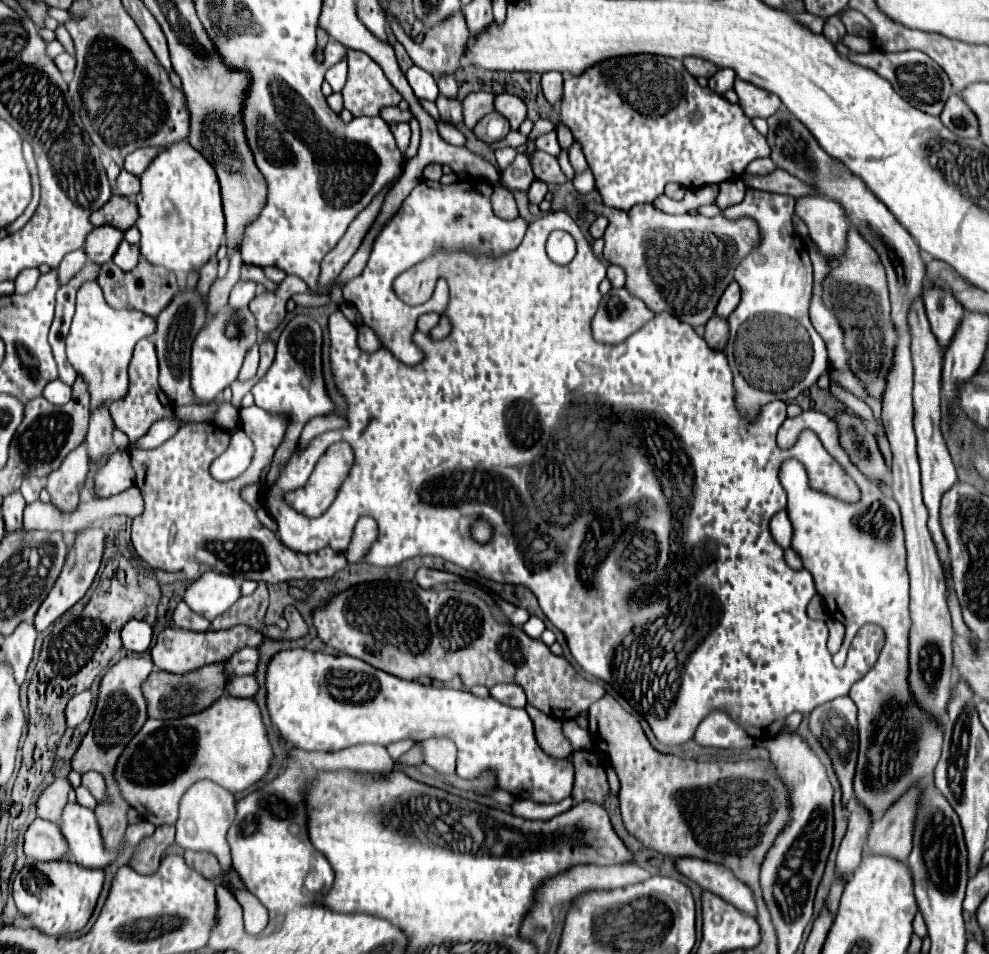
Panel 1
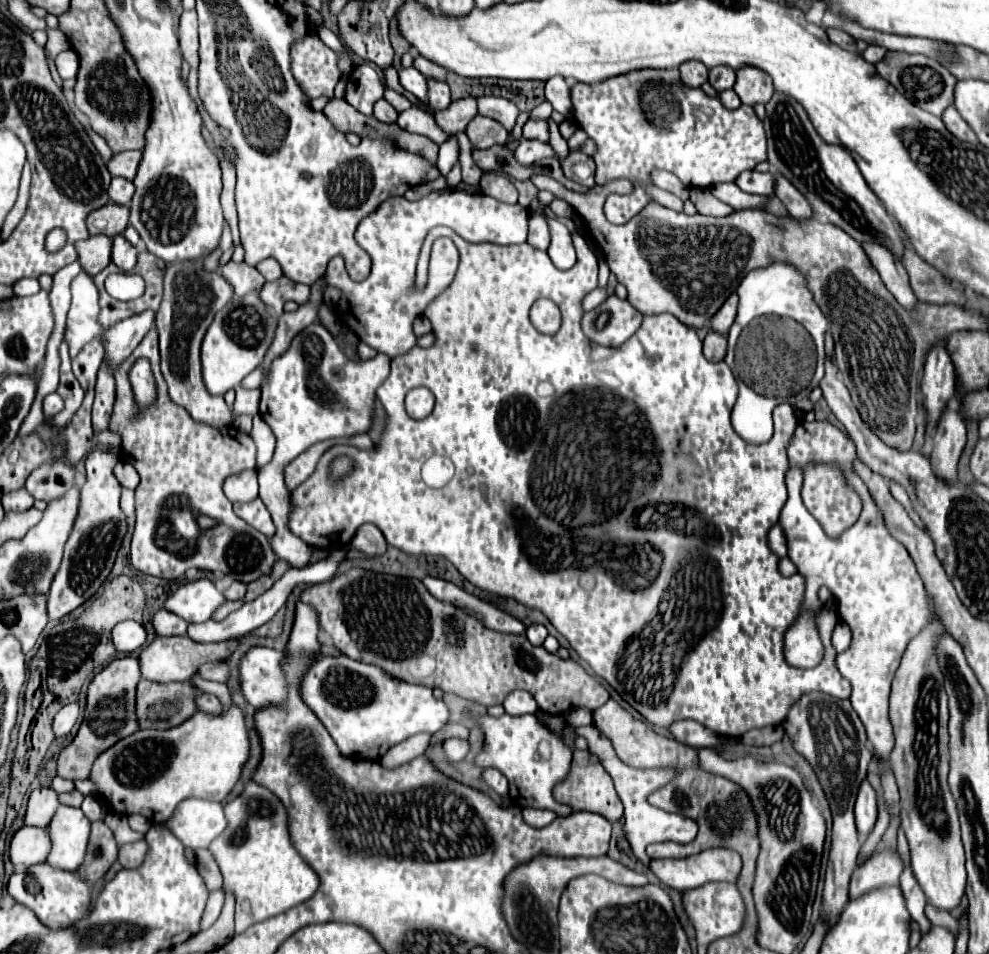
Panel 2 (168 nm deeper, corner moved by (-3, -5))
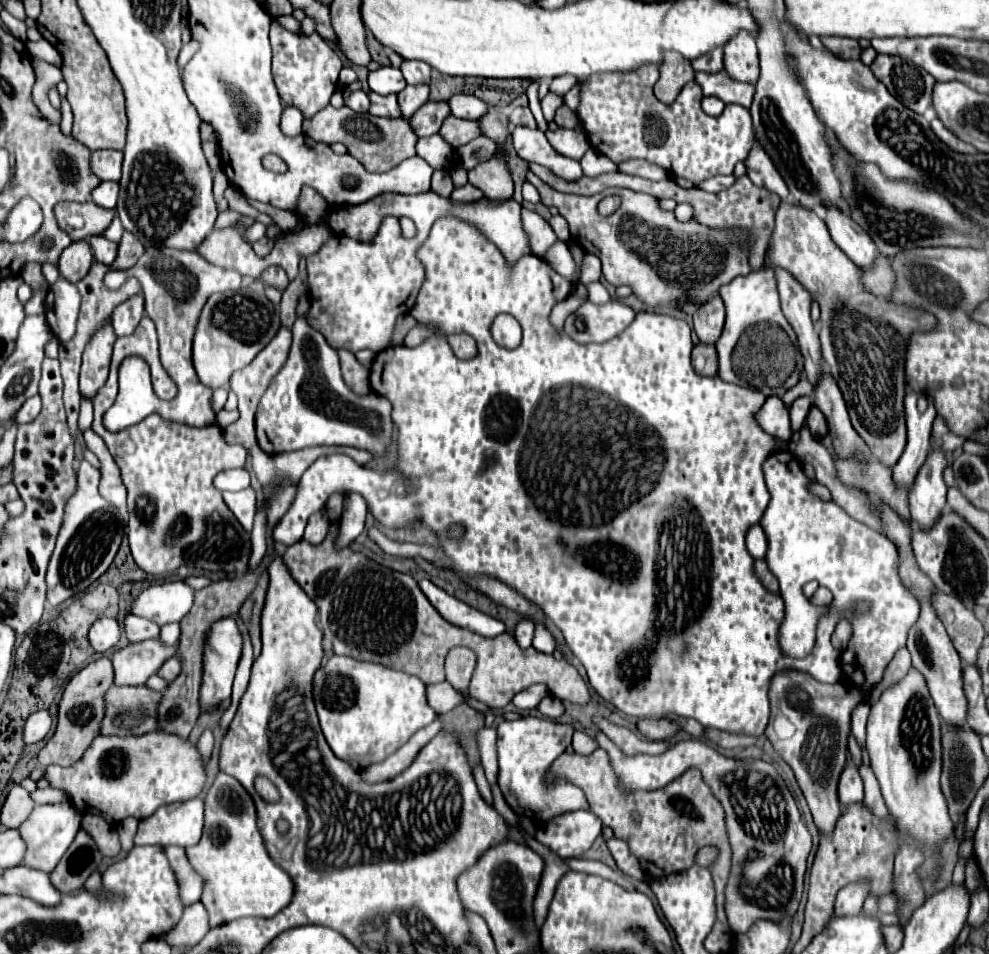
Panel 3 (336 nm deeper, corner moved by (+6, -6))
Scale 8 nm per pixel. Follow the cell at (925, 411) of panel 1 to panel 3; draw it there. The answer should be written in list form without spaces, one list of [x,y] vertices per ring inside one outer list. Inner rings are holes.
[[[837,206],[825,208],[825,224],[829,228],[829,234],[833,242],[861,268],[869,268],[873,260],[879,256],[879,250],[875,242],[857,226],[847,214],[841,214]]]

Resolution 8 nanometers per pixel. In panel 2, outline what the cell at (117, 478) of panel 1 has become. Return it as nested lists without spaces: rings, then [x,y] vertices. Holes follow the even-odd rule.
[[[94,449],[86,457],[86,483],[82,487],[80,497],[80,511],[72,529],[72,535],[64,549],[62,565],[52,581],[48,593],[48,617],[50,621],[58,621],[84,601],[88,601],[98,587],[108,577],[116,553],[120,549],[120,541],[126,535],[126,517],[120,511],[120,493],[122,485],[114,475],[114,465],[118,463],[118,455],[110,453],[108,449]]]

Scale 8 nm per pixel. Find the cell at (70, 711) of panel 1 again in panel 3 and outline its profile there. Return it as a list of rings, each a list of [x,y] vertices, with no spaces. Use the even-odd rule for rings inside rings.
[[[39,710],[25,720],[23,742],[25,744],[35,744],[35,742],[43,740],[49,734],[49,730],[51,730],[51,716],[49,716],[47,710]]]

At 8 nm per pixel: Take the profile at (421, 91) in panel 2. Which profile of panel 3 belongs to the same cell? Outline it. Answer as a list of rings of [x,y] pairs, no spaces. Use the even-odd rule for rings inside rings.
[[[381,66],[373,72],[369,72],[369,78],[367,78],[367,84],[373,92],[385,96],[385,94],[397,94],[401,92],[407,82],[401,74],[399,68],[393,68],[393,66]]]

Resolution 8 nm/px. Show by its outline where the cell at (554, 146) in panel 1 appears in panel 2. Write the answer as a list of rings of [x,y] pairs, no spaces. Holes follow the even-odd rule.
[[[528,121],[524,125],[524,137],[526,139],[536,139],[536,141],[550,141],[550,129],[546,121]]]

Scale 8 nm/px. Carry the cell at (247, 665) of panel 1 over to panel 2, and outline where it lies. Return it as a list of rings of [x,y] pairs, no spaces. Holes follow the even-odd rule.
[[[204,663],[198,669],[198,675],[206,681],[218,681],[218,683],[228,683],[230,679],[230,667],[228,663]]]

